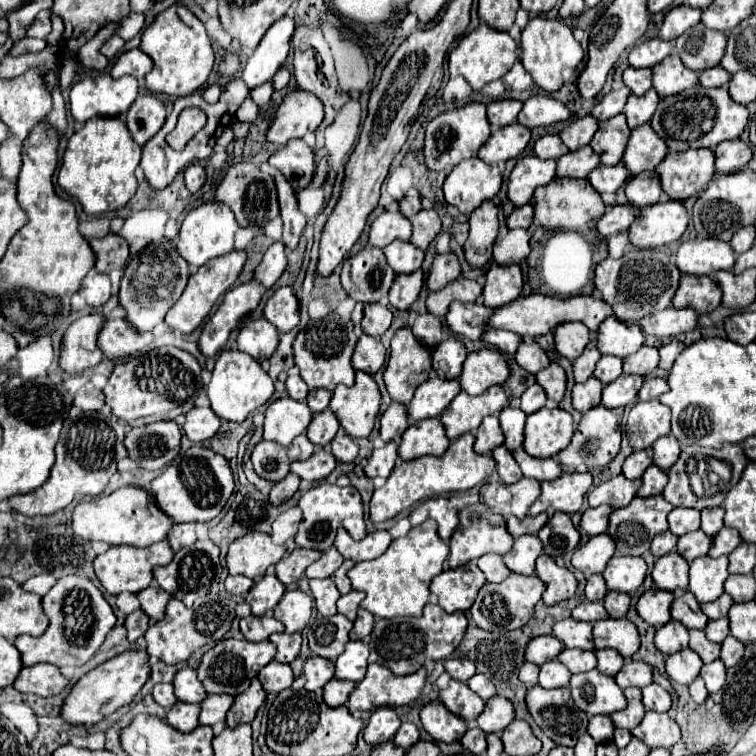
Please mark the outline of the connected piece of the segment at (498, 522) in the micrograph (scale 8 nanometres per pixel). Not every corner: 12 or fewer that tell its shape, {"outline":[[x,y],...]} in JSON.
{"outline":[[485,504],[459,510],[451,568],[487,552],[507,554],[513,536]]}

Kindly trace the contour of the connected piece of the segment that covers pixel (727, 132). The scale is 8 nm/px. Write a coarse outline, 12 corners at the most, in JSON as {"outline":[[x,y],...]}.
{"outline":[[727,86],[661,98],[651,126],[669,150],[737,140],[749,110]]}

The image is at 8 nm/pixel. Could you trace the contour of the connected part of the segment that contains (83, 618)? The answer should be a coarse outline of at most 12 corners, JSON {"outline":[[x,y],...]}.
{"outline":[[65,576],[49,628],[19,636],[22,663],[83,666],[117,618],[99,588]]}

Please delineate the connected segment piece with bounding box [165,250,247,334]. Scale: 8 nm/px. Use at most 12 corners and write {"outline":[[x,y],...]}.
{"outline":[[233,250],[201,266],[165,322],[191,334],[247,260]]}

